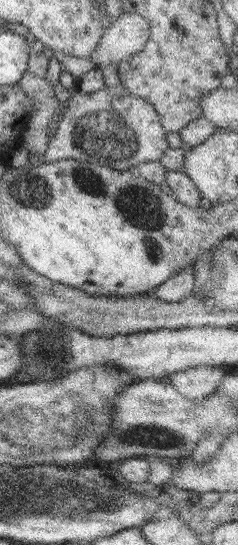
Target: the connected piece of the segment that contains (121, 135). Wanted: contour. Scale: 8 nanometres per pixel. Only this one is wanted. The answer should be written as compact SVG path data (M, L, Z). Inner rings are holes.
M121 84L104 86L92 94L84 93L76 90L63 110L62 118L43 152L46 163L73 158L121 171L159 160L168 148L166 132L156 111L146 100L131 96Z

